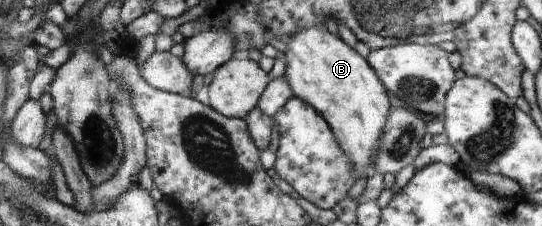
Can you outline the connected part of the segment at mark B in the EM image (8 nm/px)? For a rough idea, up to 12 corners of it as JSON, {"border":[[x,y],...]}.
{"border":[[328,24],[285,41],[293,95],[328,121],[356,180],[394,99]]}

